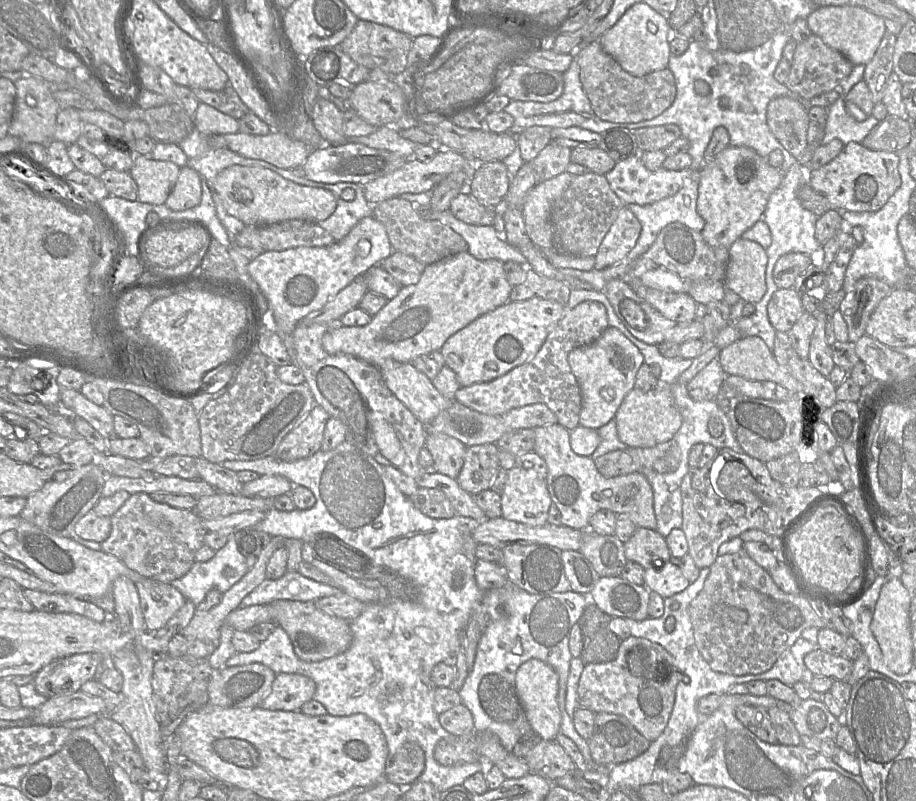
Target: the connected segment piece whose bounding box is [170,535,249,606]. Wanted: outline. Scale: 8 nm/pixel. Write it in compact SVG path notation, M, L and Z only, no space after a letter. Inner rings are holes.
M233 535L227 537L227 544L216 551L211 560L195 561L187 574L170 583L195 606L212 589L225 593L249 571L246 557L239 552ZM227 569L233 570L233 573L228 574Z

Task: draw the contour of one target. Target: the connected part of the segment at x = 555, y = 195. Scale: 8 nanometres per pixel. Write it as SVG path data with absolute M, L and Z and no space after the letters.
M565 171L551 179L537 183L526 195L521 210L529 238L553 266L558 269L573 268L582 271L590 271L594 269L595 257L578 257L563 254L558 252L553 244L553 229L550 221L551 211L555 202L570 185L572 178L573 175Z

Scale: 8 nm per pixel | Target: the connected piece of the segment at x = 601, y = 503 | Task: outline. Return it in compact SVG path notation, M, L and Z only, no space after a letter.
M560 424L534 428L534 451L547 465L546 485L552 503L561 514L561 525L577 530L589 530L591 517L599 510L626 514L640 528L656 530L653 490L646 476L633 472L605 478L590 456L577 455L570 446L570 431Z

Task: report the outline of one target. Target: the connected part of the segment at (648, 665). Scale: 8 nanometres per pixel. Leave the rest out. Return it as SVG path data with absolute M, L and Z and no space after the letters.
M631 635L621 641L615 660L584 666L577 690L578 706L595 714L605 712L623 716L652 742L668 724L680 681L688 683L689 677L678 670L669 652L658 643Z

